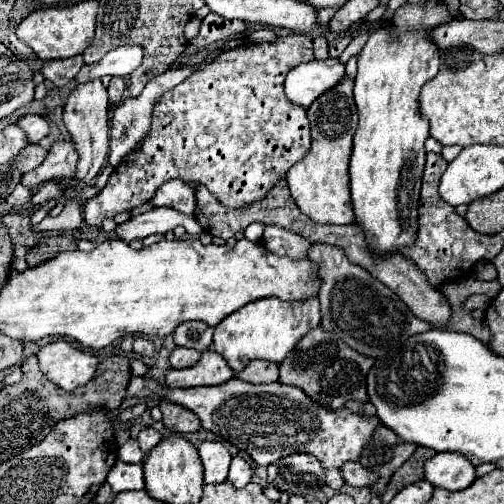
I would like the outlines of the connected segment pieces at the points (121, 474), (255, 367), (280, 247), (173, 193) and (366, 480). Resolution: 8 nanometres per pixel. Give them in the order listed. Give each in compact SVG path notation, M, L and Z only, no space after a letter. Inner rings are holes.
M119 460L115 468L111 468L107 476L107 484L115 494L123 490L141 490L145 486L141 464L125 464Z
M255 360L255 362L249 362L247 368L237 376L251 384L277 382L279 380L279 364L269 362L269 360Z
M267 226L263 232L263 244L269 252L277 256L289 256L289 258L305 258L307 250L311 246L309 240L303 236L297 236L293 232L287 232L279 226Z
M169 180L165 186L161 186L151 202L185 202L185 194L191 192L191 202L195 202L195 188L181 182L181 180Z
M347 462L343 466L343 478L347 480L347 484L361 488L361 486L375 484L377 472L375 470L369 470L369 468L363 468L359 462Z

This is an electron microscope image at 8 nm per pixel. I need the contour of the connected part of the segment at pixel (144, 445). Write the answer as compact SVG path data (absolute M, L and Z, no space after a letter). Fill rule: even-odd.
M143 428L143 430L139 432L139 436L137 436L137 442L139 442L139 446L141 446L141 450L143 450L145 454L147 454L153 446L157 446L159 440L161 440L161 434L159 434L155 428Z

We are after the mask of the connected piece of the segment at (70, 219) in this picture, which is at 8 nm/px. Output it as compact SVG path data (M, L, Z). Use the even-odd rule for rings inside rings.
M94 186L85 188L66 203L57 218L47 216L33 230L35 232L45 232L45 230L73 230L78 228L83 221L81 206L86 200L95 197L98 193L99 190Z

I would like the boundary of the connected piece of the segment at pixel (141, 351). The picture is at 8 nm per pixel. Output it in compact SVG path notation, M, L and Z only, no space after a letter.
M139 336L133 340L133 354L139 354L139 356L153 356L155 354L155 344L149 342L147 338Z

